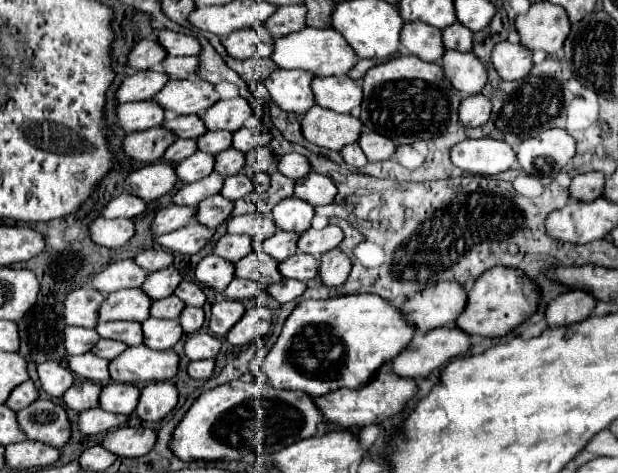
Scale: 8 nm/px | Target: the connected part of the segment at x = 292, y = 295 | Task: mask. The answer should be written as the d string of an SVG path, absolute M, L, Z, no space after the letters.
M285 279L281 283L275 283L275 285L269 285L267 291L279 301L279 303L289 303L289 301L295 301L299 299L303 293L305 293L307 285L303 281L297 281L297 279Z

